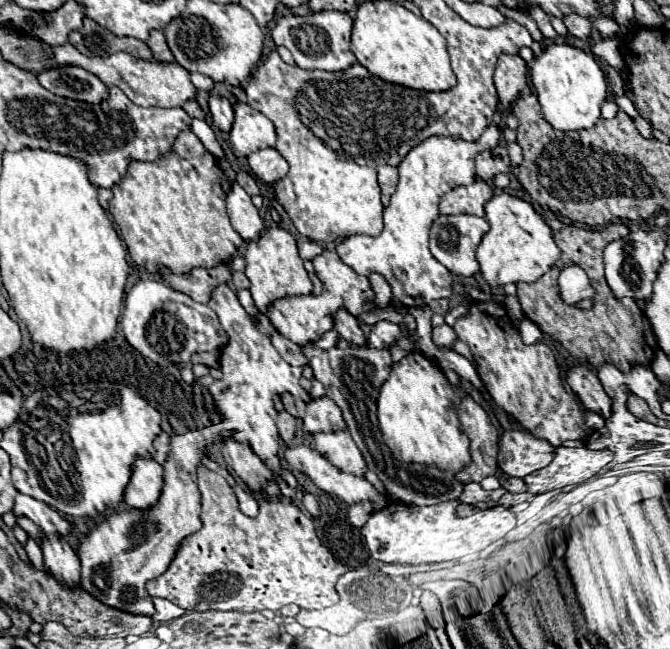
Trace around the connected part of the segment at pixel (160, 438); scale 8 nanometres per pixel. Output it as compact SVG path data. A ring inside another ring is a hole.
M160 432L160 434L154 438L152 446L154 446L154 450L156 450L154 460L160 462L160 464L164 464L166 456L168 456L168 452L170 452L170 436L168 436L166 432Z

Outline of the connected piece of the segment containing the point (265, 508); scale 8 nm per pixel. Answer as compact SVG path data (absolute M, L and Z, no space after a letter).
M200 466L200 468L198 468L198 486L200 486L200 492L202 492L202 524L204 524L204 526L202 526L202 530L198 530L196 534L186 536L186 538L180 542L180 548L178 548L174 560L170 562L168 570L166 570L162 576L158 576L156 580L150 580L150 582L146 584L146 590L148 590L150 596L166 598L166 600L174 602L176 606L180 606L180 608L184 608L184 610L198 610L198 612L202 612L202 610L262 612L262 610L266 610L266 608L270 608L270 610L276 612L276 610L280 610L280 608L286 606L286 604L298 604L300 608L306 608L306 610L320 610L320 608L326 608L326 606L332 606L332 604L338 602L338 592L336 592L334 586L336 586L336 580L346 572L346 568L344 568L340 562L334 560L334 556L330 554L330 550L328 550L326 546L322 546L320 538L316 536L316 530L314 530L312 520L306 518L292 502L270 500L270 498L262 496L262 498L258 500L258 504L260 504L260 514L258 514L256 518L248 518L248 516L244 516L244 514L240 512L240 508L238 508L238 498L236 498L236 494L234 494L232 486L230 486L220 474L210 472L208 468Z

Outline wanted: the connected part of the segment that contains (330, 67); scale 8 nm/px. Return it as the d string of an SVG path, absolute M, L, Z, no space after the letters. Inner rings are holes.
M312 12L308 16L282 16L272 30L272 38L276 46L286 46L292 52L300 68L336 72L356 64L356 56L350 50L350 30L352 18L346 12Z

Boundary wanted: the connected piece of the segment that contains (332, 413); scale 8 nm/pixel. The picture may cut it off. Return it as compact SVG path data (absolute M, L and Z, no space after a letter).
M322 396L316 400L310 400L306 404L306 416L302 420L302 430L306 434L318 434L318 432L338 432L346 428L346 422L342 418L340 408L334 404L332 398Z

